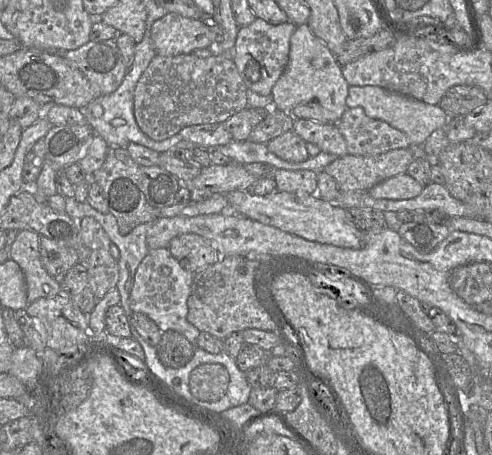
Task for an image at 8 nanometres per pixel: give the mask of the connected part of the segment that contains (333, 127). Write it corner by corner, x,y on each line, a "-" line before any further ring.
295,119
293,131
305,142
317,145
322,152
334,154
338,157
348,154
346,141
336,123
321,124
310,119

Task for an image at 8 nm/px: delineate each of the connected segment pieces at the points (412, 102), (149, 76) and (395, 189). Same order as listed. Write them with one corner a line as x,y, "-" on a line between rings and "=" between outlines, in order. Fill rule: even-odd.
349,86
346,98
348,108
362,108
365,114
373,119
388,123
403,132
411,146
423,146
430,134
439,128
444,128
450,116
438,105
426,104
411,97
389,91
379,86
=
215,52
206,58
193,53
176,56
156,54
134,90
134,117
140,130
155,141
163,141
191,125
223,123
248,107
247,87
236,64
=
408,174
391,177
368,190
375,199
406,200
417,197
423,190
415,179

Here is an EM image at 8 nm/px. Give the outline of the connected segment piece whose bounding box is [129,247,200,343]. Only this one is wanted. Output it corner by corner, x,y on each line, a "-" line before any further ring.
168,247
149,250
140,262
129,297
133,312
147,315
164,332
175,330
184,335
191,343
196,343
200,334
198,328
187,320
187,300
191,291
194,273
185,270
172,256

